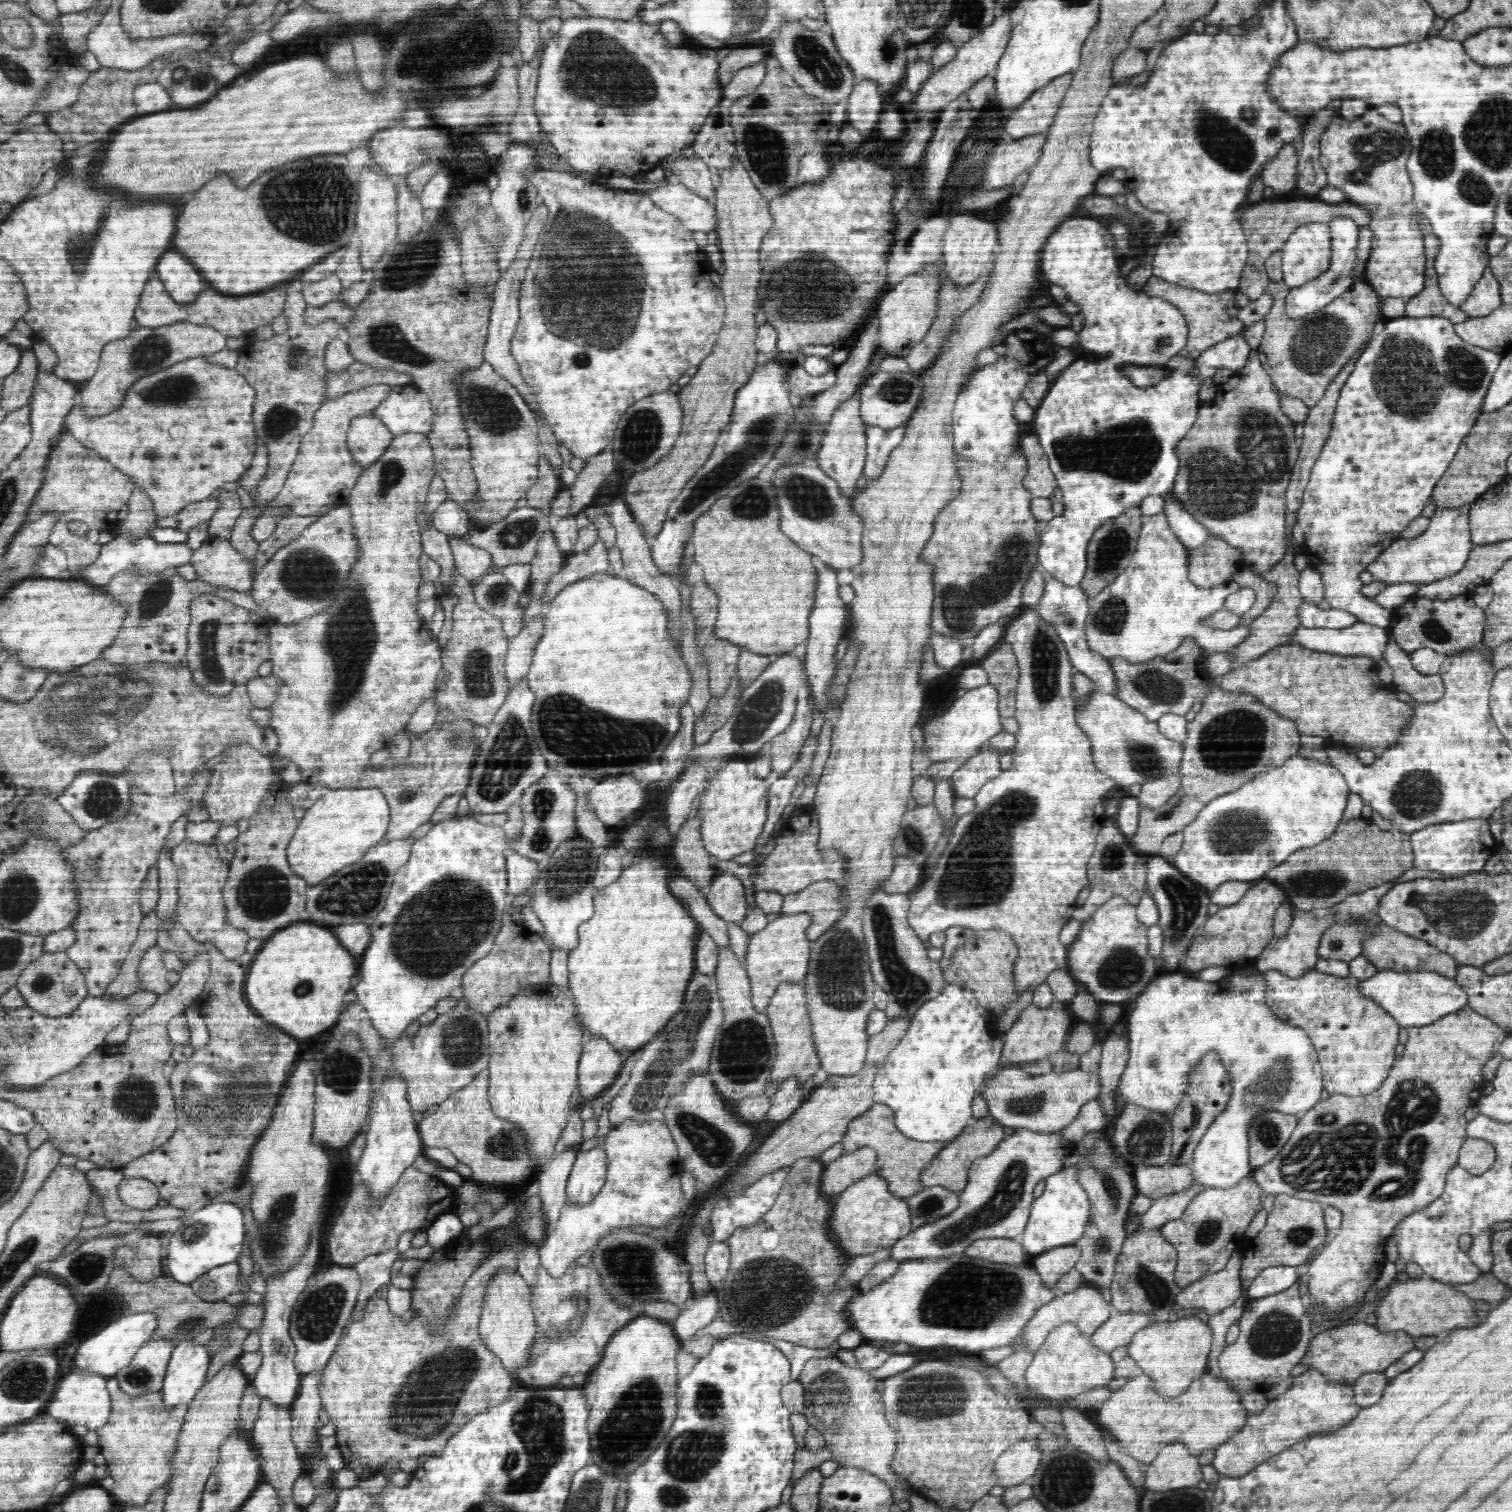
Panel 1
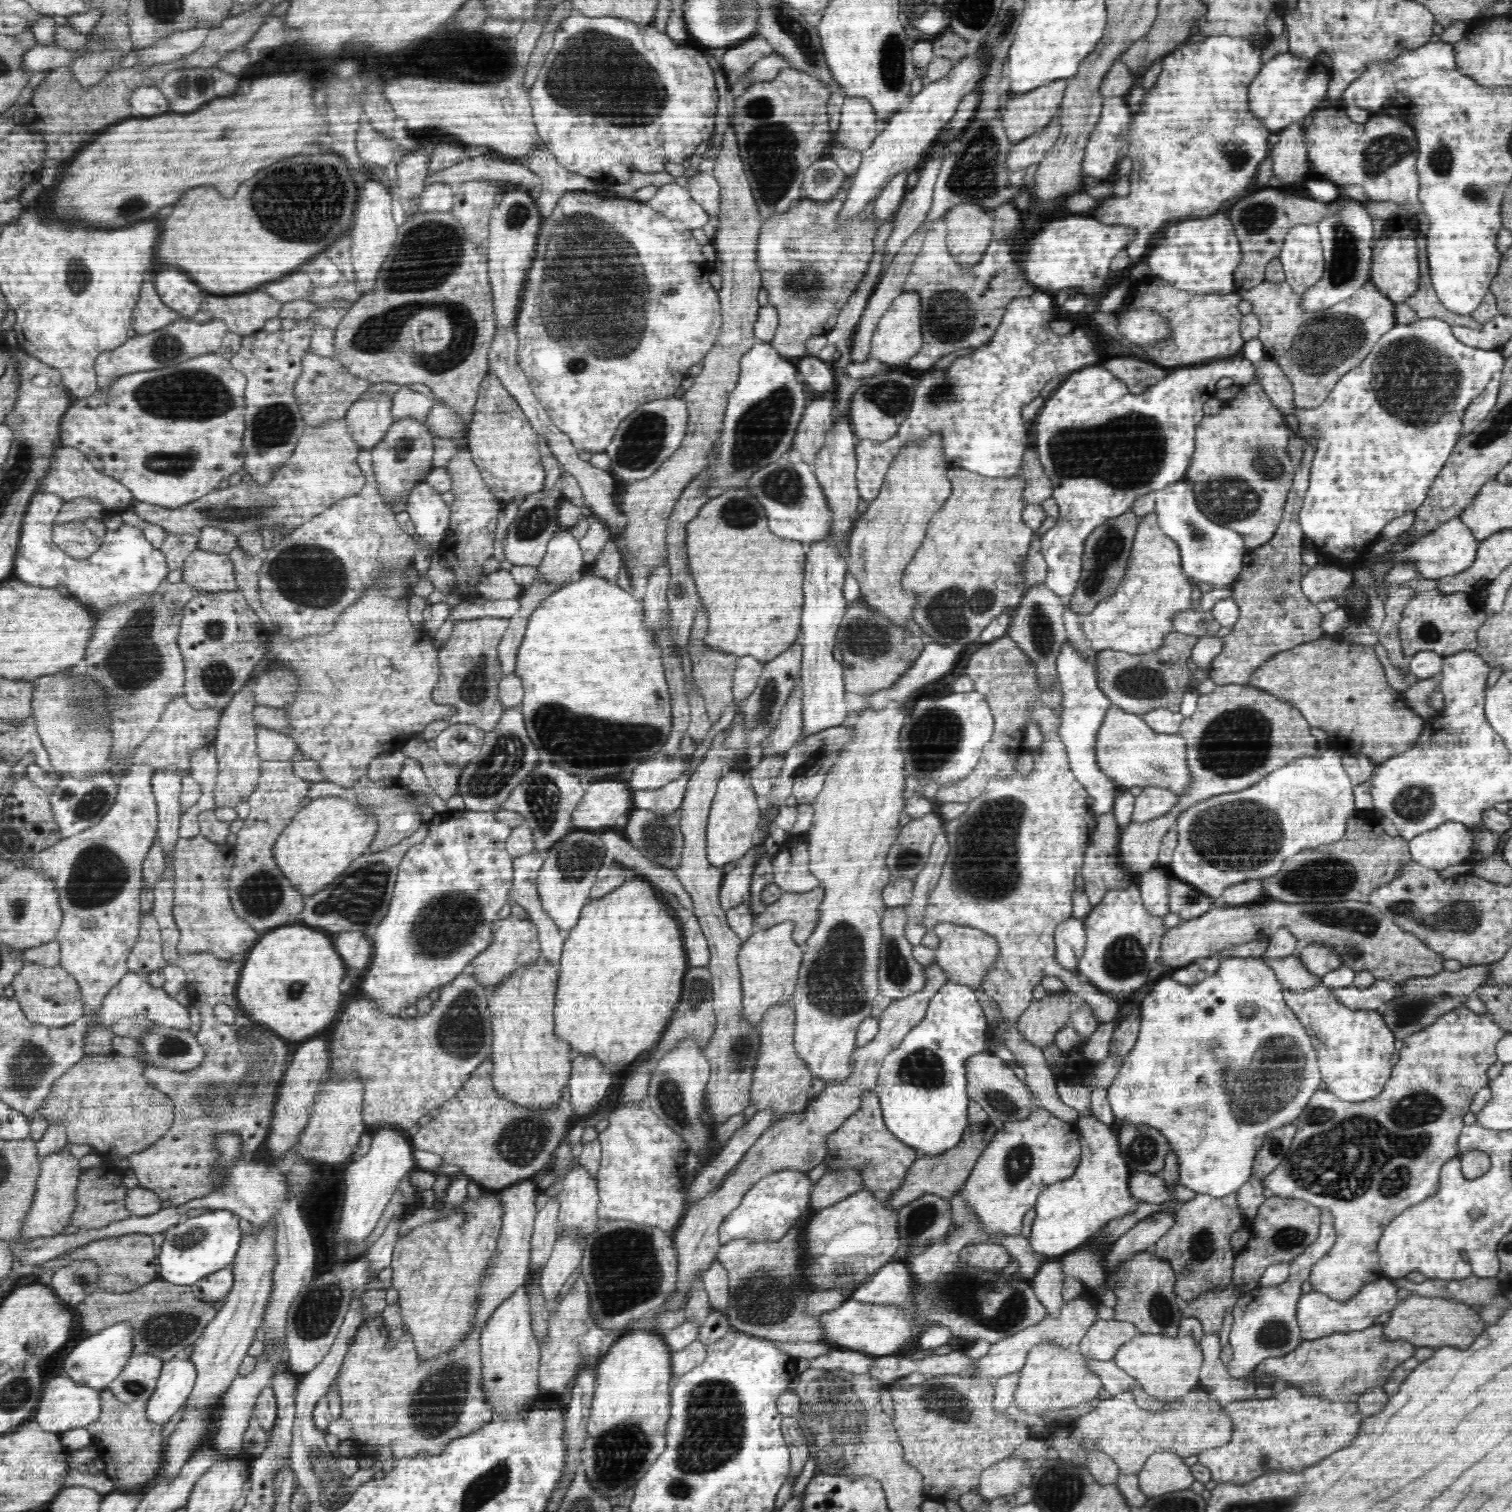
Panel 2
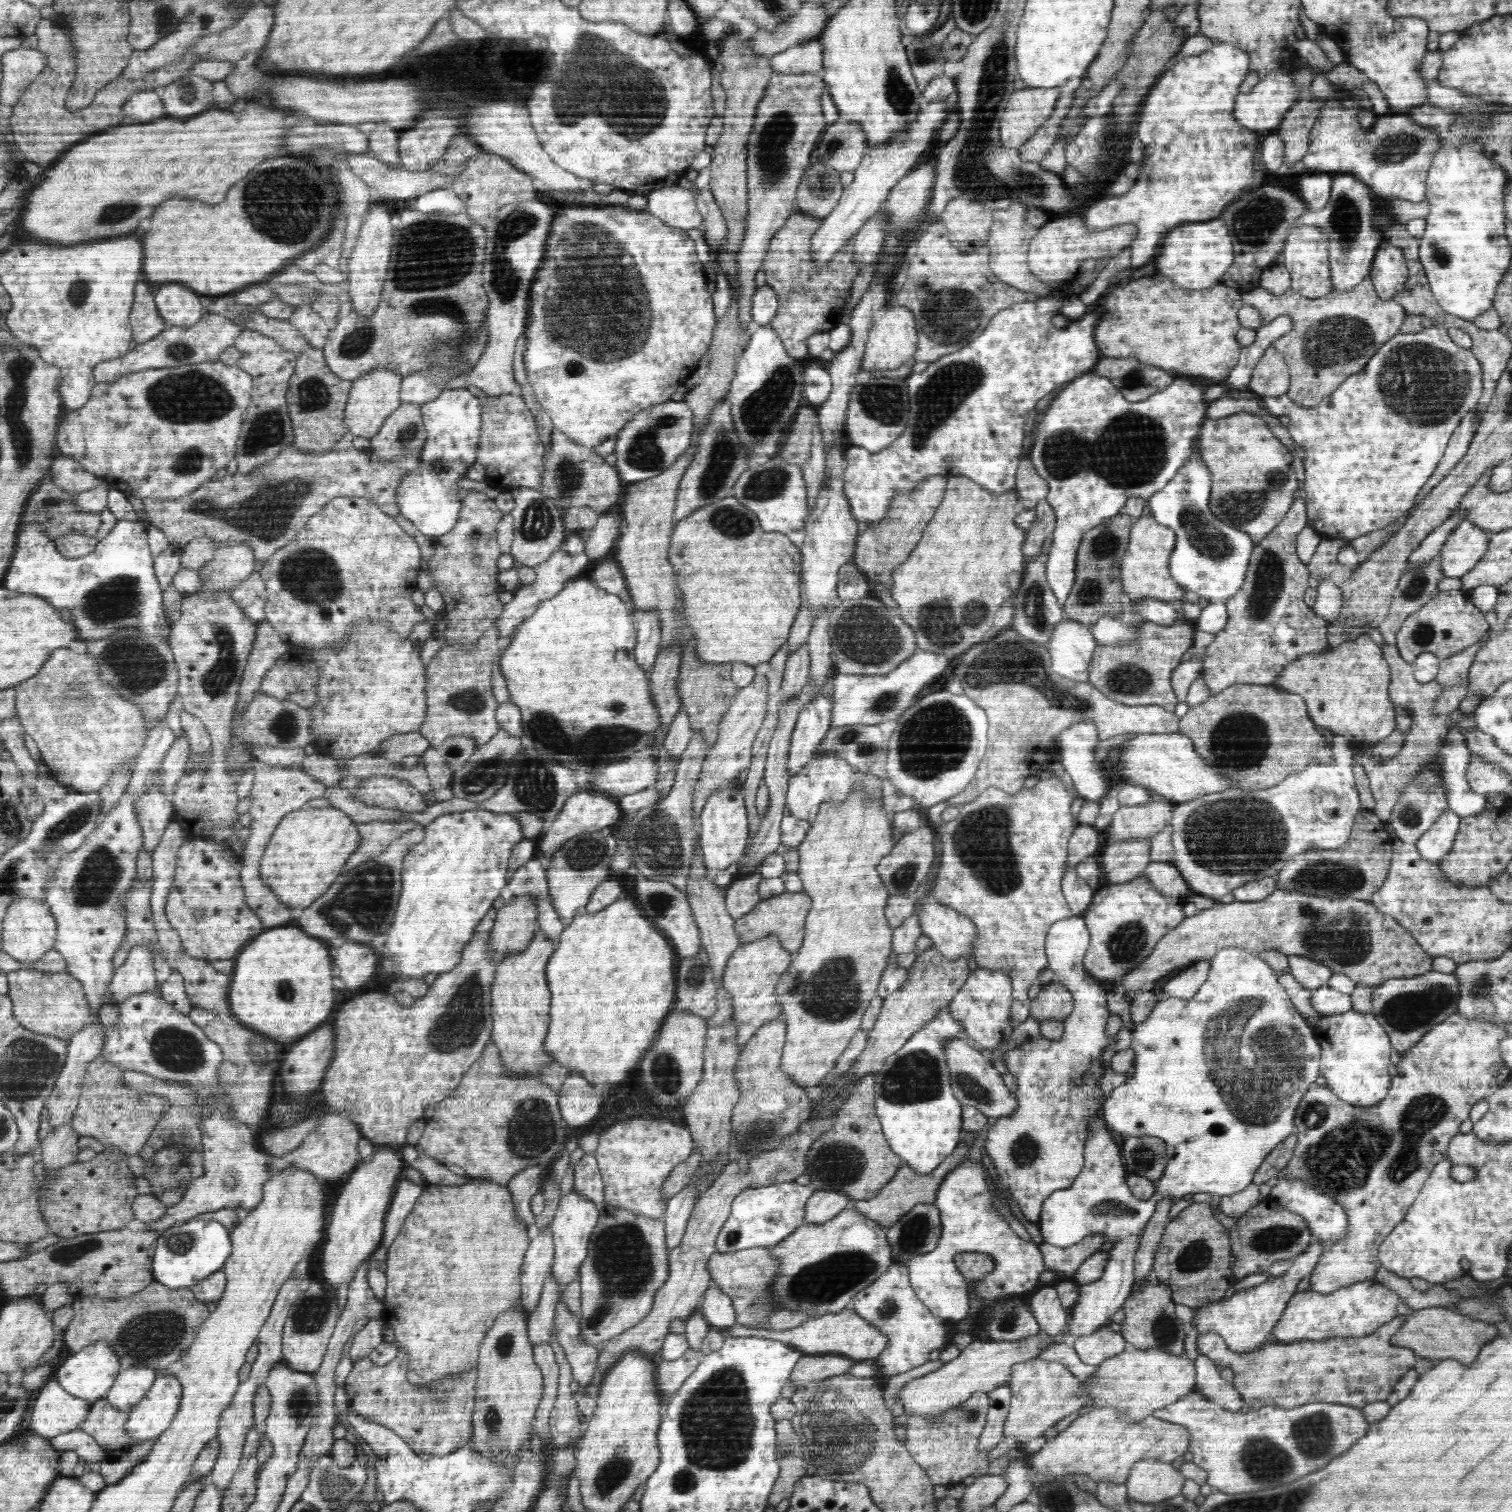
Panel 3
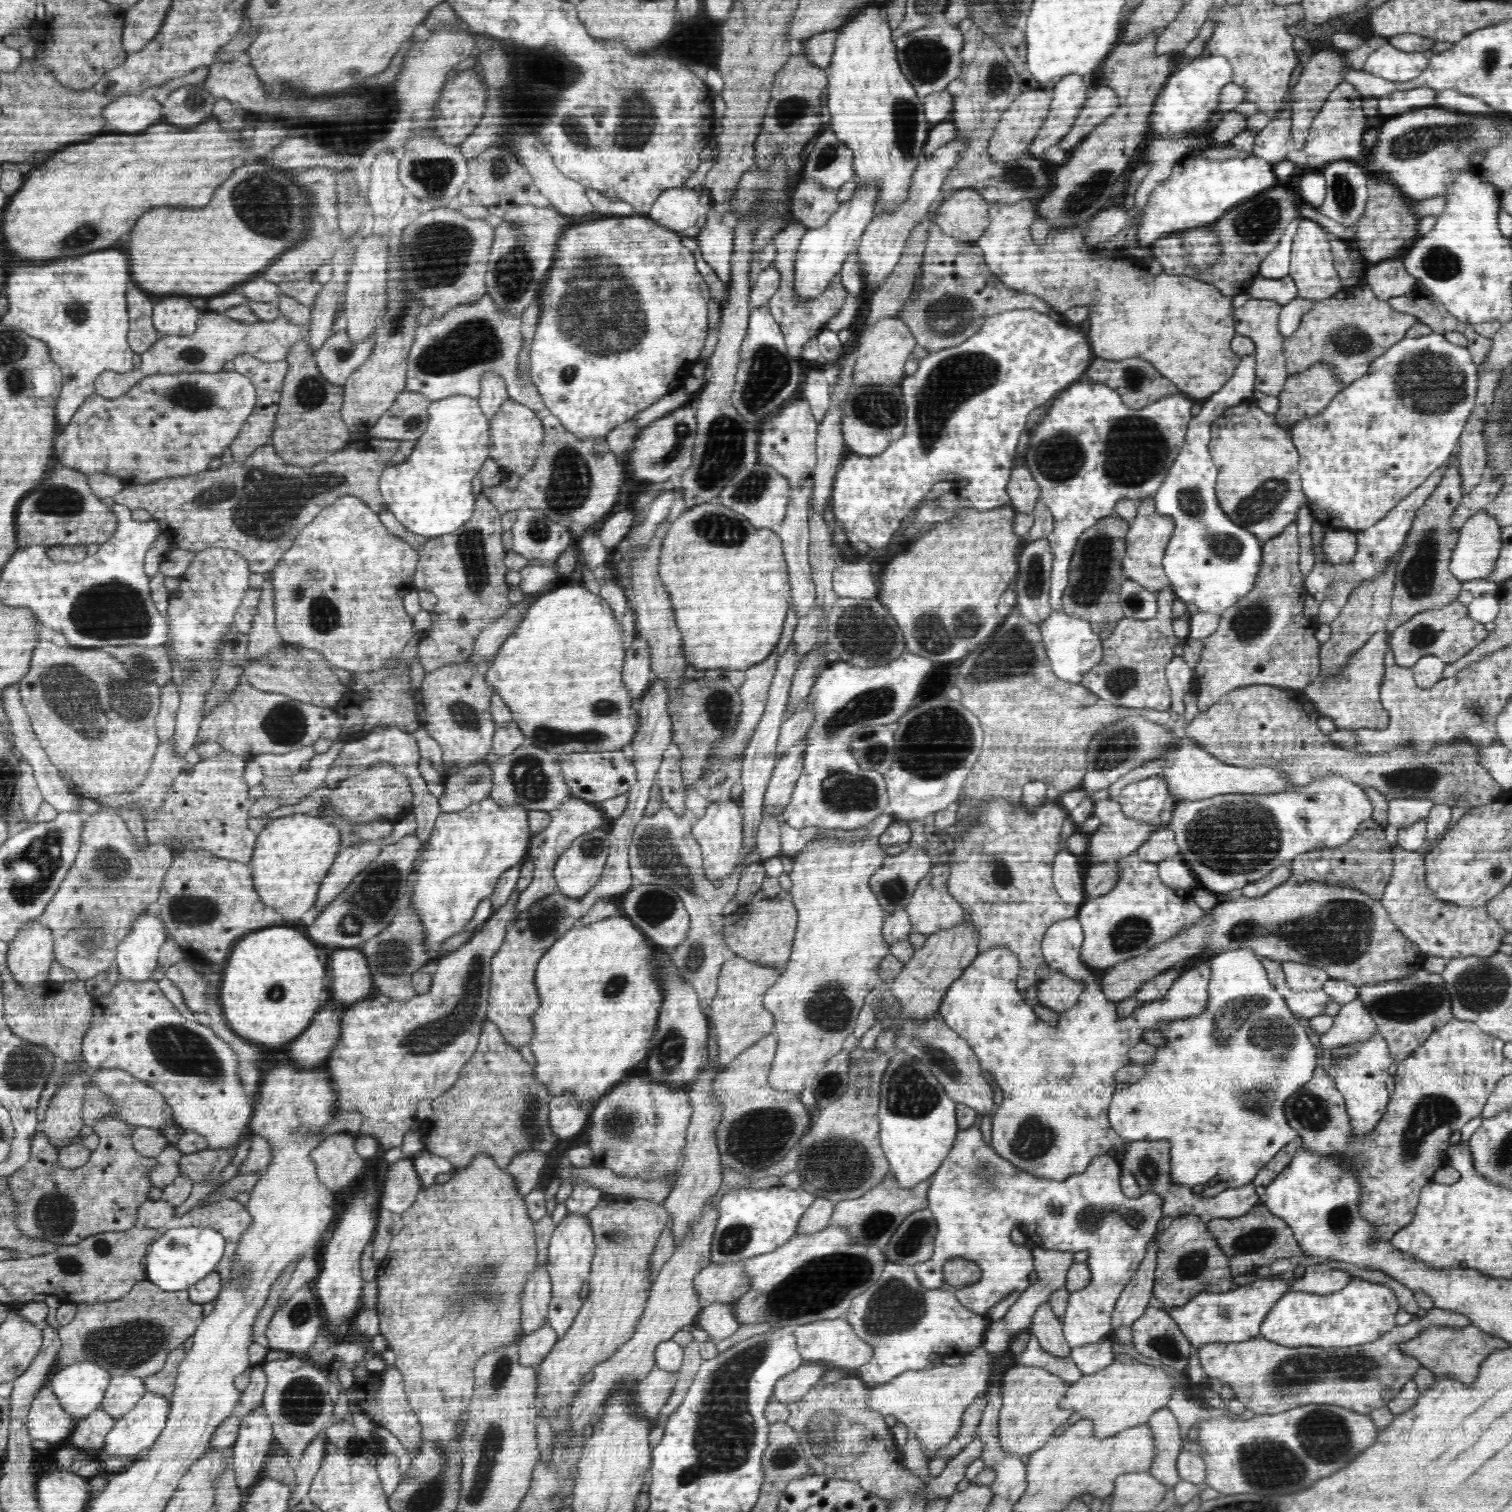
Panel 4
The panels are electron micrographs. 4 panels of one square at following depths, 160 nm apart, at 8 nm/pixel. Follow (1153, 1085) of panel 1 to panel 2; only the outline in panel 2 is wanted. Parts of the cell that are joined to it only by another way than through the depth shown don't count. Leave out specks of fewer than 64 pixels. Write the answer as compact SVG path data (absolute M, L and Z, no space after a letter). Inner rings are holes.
M1219 958L1219 968L1212 976L1192 986L1184 988L1179 982L1171 978L1160 978L1151 991L1142 999L1140 1006L1140 1028L1137 1041L1123 1058L1116 1078L1107 1088L1107 1097L1115 1120L1123 1120L1132 1124L1147 1124L1158 1128L1169 1140L1170 1147L1178 1157L1180 1163L1180 1185L1191 1189L1197 1194L1208 1194L1214 1197L1228 1196L1236 1193L1253 1176L1253 1167L1259 1149L1264 1145L1264 1136L1268 1132L1282 1128L1286 1124L1295 1123L1303 1110L1307 1107L1312 1093L1318 1091L1321 1072L1317 1059L1317 1052L1311 1043L1310 1035L1296 1018L1294 1012L1284 1002L1281 994L1282 986L1274 971L1258 958Z

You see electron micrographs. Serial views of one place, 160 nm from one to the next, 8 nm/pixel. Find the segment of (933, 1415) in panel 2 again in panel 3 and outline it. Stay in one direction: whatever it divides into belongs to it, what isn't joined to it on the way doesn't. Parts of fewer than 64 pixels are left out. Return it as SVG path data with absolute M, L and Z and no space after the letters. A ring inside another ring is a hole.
M974 1392L966 1402L946 1410L939 1417L942 1422L928 1422L928 1417L916 1416L915 1412L904 1416L904 1420L908 1421L908 1436L904 1436L903 1443L936 1488L942 1484L949 1489L962 1483L962 1480L972 1480L972 1476L980 1477L988 1472L988 1466L992 1464L992 1452L980 1449L978 1438L987 1424L989 1406L988 1393Z

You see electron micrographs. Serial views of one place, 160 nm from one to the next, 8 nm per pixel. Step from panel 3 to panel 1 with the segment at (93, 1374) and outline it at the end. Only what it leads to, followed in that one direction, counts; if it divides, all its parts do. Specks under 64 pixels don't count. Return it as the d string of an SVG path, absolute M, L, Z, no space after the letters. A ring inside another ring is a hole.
M135 1312L118 1318L116 1322L108 1324L104 1330L96 1332L88 1340L84 1340L76 1350L72 1364L76 1364L72 1370L90 1372L100 1376L114 1377L115 1374L131 1363L139 1348L150 1341L150 1335L156 1330L158 1316L154 1312Z

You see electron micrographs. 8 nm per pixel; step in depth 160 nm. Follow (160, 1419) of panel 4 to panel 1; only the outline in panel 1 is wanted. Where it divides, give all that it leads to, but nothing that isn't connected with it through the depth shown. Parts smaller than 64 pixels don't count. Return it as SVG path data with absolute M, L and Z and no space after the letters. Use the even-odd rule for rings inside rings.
M180 1342L174 1346L161 1388L167 1408L192 1402L205 1384L210 1357L206 1346L196 1346L192 1342Z

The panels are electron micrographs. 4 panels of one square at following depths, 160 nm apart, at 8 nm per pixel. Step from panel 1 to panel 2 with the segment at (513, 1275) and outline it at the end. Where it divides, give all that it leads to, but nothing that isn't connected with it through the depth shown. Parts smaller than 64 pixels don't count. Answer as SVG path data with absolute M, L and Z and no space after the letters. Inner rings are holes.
M526 1286L517 1289L496 1310L483 1326L479 1340L483 1366L483 1388L486 1388L488 1404L496 1408L496 1414L520 1410L541 1394L538 1388L540 1345L531 1327L531 1304Z

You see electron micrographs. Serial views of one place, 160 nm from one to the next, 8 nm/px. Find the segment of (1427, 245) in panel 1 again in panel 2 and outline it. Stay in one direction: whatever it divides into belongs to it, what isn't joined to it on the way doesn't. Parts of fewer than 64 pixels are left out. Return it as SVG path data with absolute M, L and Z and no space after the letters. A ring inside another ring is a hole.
M1418 235L1416 242L1419 253L1419 287L1412 293L1412 296L1404 299L1403 303L1416 311L1420 319L1435 317L1446 322L1450 327L1459 325L1470 329L1478 328L1479 323L1472 318L1472 315L1449 311L1439 301L1429 275L1427 237Z

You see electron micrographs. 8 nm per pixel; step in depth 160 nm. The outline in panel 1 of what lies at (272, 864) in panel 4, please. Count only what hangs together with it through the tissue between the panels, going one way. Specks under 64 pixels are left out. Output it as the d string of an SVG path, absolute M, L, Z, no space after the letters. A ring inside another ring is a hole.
M338 788L329 789L312 806L308 808L299 821L291 842L287 846L287 861L292 872L307 880L309 886L320 884L320 880L338 872L348 864L354 864L367 854L369 848L384 841L386 831L391 819L391 809L387 797L380 788Z

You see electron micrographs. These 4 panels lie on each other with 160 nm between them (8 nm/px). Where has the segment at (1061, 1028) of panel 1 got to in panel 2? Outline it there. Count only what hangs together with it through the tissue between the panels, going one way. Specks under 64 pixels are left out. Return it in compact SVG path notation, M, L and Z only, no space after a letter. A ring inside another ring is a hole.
M1063 993L1032 1001L1016 1023L1025 1042L1041 1049L1054 1044L1056 1032L1068 1026L1070 1020L1070 997Z

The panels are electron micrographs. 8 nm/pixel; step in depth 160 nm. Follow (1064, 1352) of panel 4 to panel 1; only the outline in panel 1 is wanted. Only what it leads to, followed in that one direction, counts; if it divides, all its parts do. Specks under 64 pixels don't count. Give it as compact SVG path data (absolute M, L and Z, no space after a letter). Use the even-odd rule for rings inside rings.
M1073 1244L1058 1246L1032 1257L1030 1264L1042 1278L1044 1286L1056 1290L1057 1281L1072 1269L1080 1258L1080 1249Z

